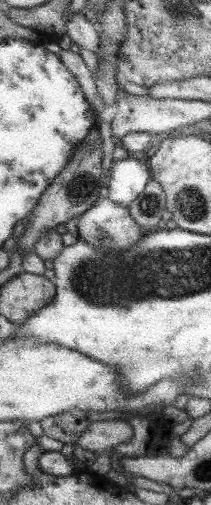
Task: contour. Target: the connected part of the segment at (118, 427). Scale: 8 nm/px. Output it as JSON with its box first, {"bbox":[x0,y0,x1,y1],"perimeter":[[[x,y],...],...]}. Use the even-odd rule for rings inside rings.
{"bbox":[74,419,132,454],"perimeter":[[[116,419],[93,421],[85,427],[74,446],[90,450],[95,454],[105,453],[111,446],[129,442],[132,436],[132,427],[127,421]]]}

